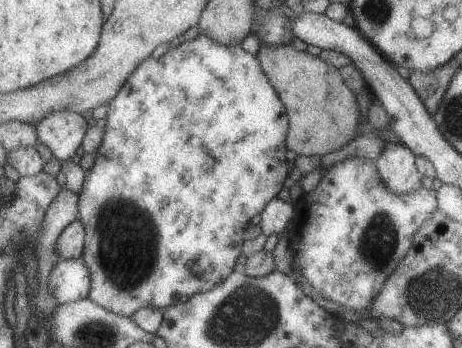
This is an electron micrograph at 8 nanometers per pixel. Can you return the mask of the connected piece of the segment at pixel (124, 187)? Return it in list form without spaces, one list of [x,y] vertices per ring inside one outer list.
[[[204,35],[185,41],[177,47],[171,47],[161,58],[155,60],[150,57],[136,69],[119,95],[110,103],[107,120],[105,141],[96,155],[95,164],[86,172],[84,188],[79,195],[80,220],[84,222],[88,233],[86,252],[82,258],[92,273],[90,300],[110,312],[132,318],[143,308],[154,307],[165,310],[185,303],[197,294],[216,288],[217,284],[228,279],[239,269],[236,264],[237,257],[243,253],[245,230],[251,224],[251,218],[255,214],[261,214],[274,199],[278,198],[289,176],[291,162],[287,160],[287,136],[291,130],[290,117],[280,94],[276,92],[262,68],[257,54],[245,52],[241,44],[227,47]]]

